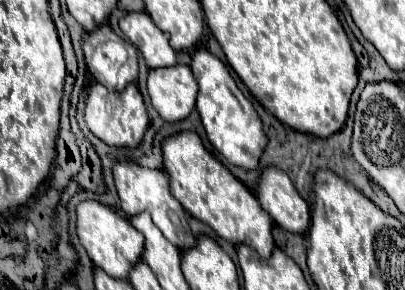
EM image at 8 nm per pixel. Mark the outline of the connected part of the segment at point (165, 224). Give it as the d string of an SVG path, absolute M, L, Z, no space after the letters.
M118 162L114 166L114 184L120 196L120 208L126 216L136 216L140 212L148 212L152 216L152 222L160 228L164 238L178 246L180 250L188 250L196 244L196 236L192 234L188 226L188 212L182 208L182 204L170 194L170 180L164 170L150 170L134 162Z

